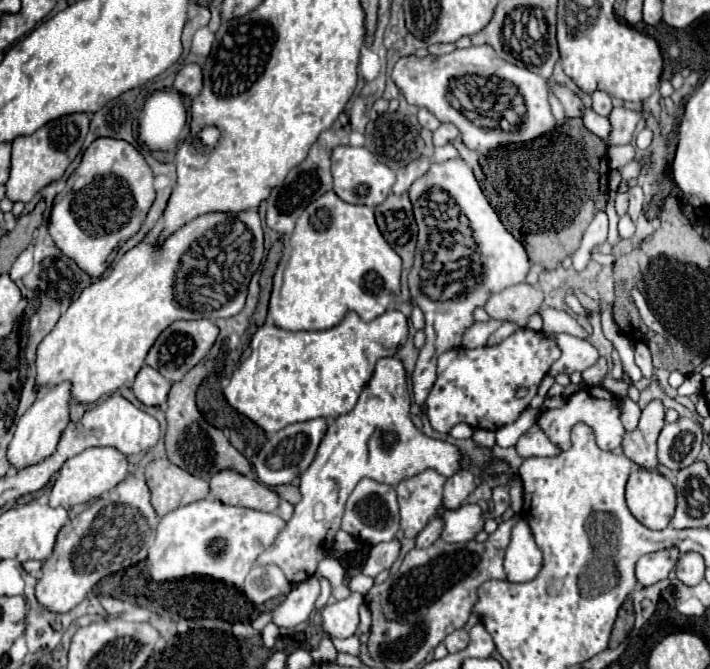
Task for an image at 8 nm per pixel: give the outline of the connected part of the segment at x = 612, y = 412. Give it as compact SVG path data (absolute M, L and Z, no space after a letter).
M592 386L592 388L582 388L578 392L572 394L572 400L568 400L562 408L552 408L552 410L542 410L538 416L538 426L544 430L544 434L560 448L560 450L568 450L570 446L570 430L576 422L584 422L594 430L596 436L596 444L602 450L614 450L620 446L622 436L624 436L624 426L620 422L620 402L618 396L614 396L612 392L608 392L606 388L600 386Z

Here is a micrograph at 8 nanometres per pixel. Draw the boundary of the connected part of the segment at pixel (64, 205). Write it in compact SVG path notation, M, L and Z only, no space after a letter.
M98 138L66 180L66 188L54 198L50 236L80 270L98 278L106 272L110 252L140 230L154 198L154 174L142 154L124 140Z

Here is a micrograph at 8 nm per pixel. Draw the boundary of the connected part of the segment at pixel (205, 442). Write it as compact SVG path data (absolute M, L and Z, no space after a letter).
M204 362L194 366L184 380L174 382L172 390L168 394L168 408L166 408L166 420L168 420L168 428L166 428L166 452L168 452L168 460L172 460L172 464L184 468L186 472L192 472L192 476L200 476L204 480L208 480L210 476L214 476L216 472L222 470L234 470L242 476L250 476L252 474L252 466L248 464L248 460L228 442L228 438L214 426L208 426L202 418L202 414L196 408L196 390L200 386L200 382L204 380L206 370L204 370Z

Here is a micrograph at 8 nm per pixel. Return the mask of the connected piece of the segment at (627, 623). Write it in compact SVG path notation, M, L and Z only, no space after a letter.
M628 598L618 610L618 618L610 636L610 648L616 648L616 644L620 644L628 636L632 626L634 626L634 608L632 608L632 600Z

